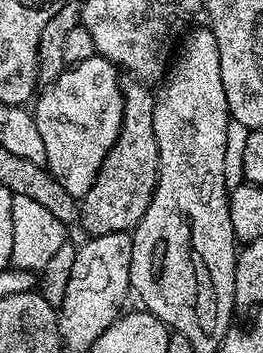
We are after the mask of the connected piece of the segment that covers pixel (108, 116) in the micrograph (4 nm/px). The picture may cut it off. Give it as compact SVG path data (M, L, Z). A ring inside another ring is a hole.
M91 55L86 61L69 66L64 70L52 82L52 86L45 87L39 92L35 103L34 118L38 125L38 133L42 136L42 145L46 145L48 171L54 177L54 181L58 181L58 185L62 185L62 189L66 189L66 193L70 193L79 201L86 193L90 193L90 185L95 181L106 153L110 153L120 132L124 98L120 92L117 68L110 60L102 58L101 55Z

